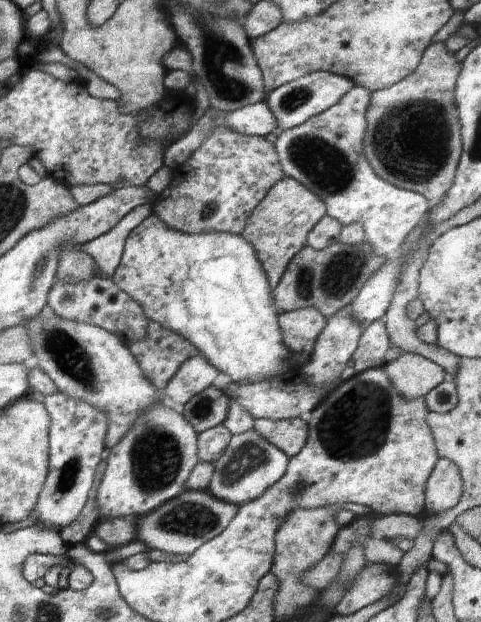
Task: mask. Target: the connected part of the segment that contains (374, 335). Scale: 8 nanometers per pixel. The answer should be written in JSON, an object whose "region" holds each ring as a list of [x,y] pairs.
{"region":[[[382,320],[374,321],[363,329],[358,346],[354,351],[354,370],[356,373],[378,368],[385,364],[384,354],[390,348],[391,342]]]}

